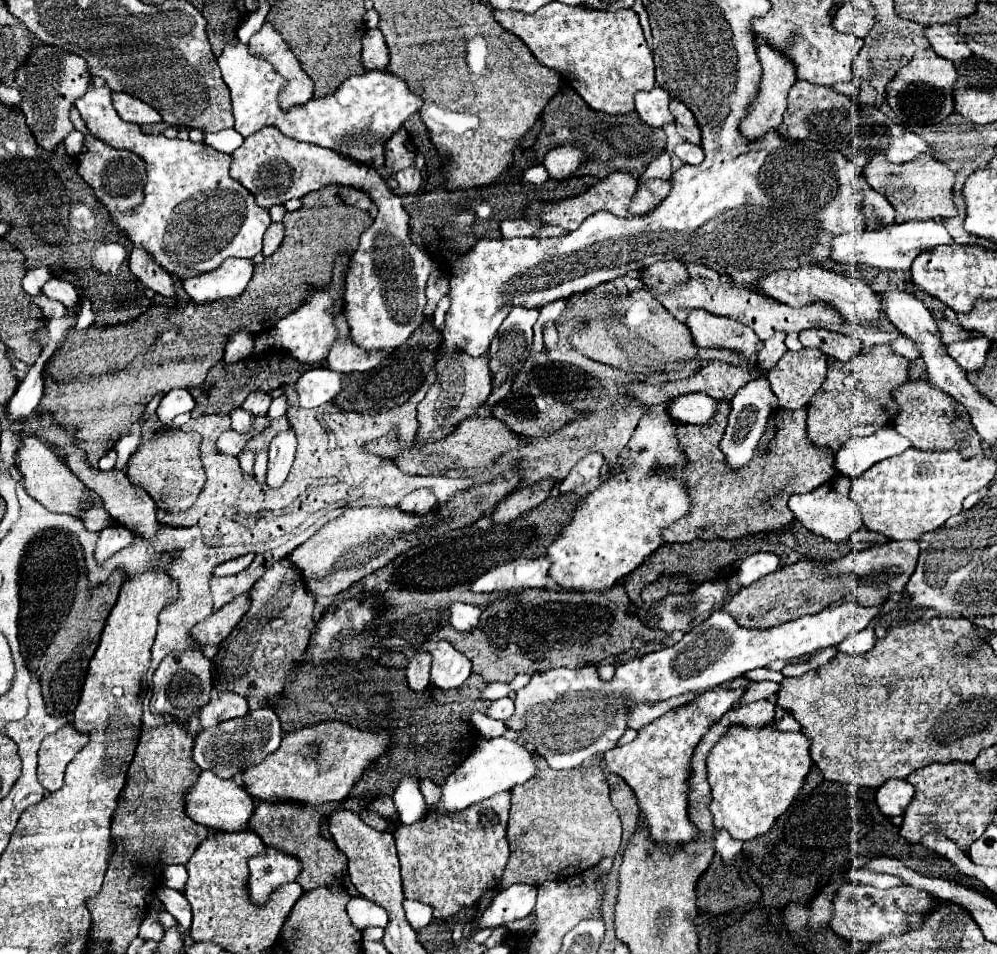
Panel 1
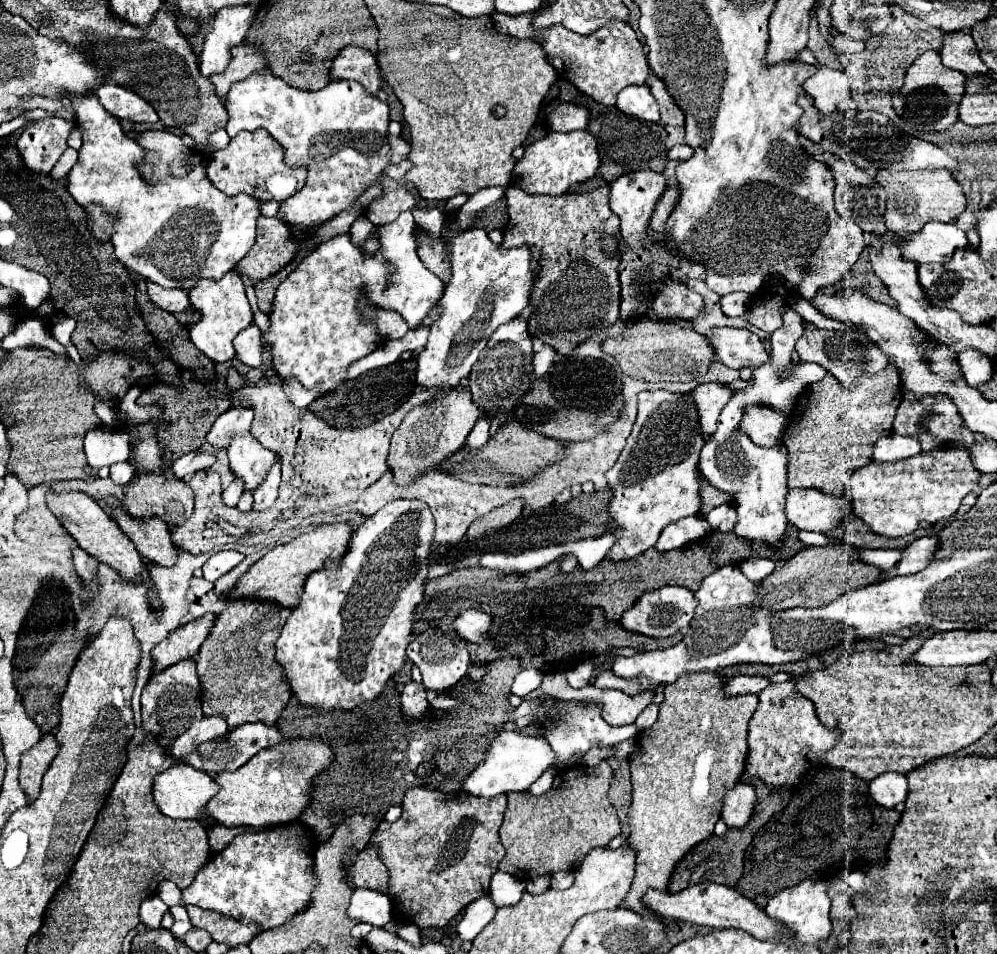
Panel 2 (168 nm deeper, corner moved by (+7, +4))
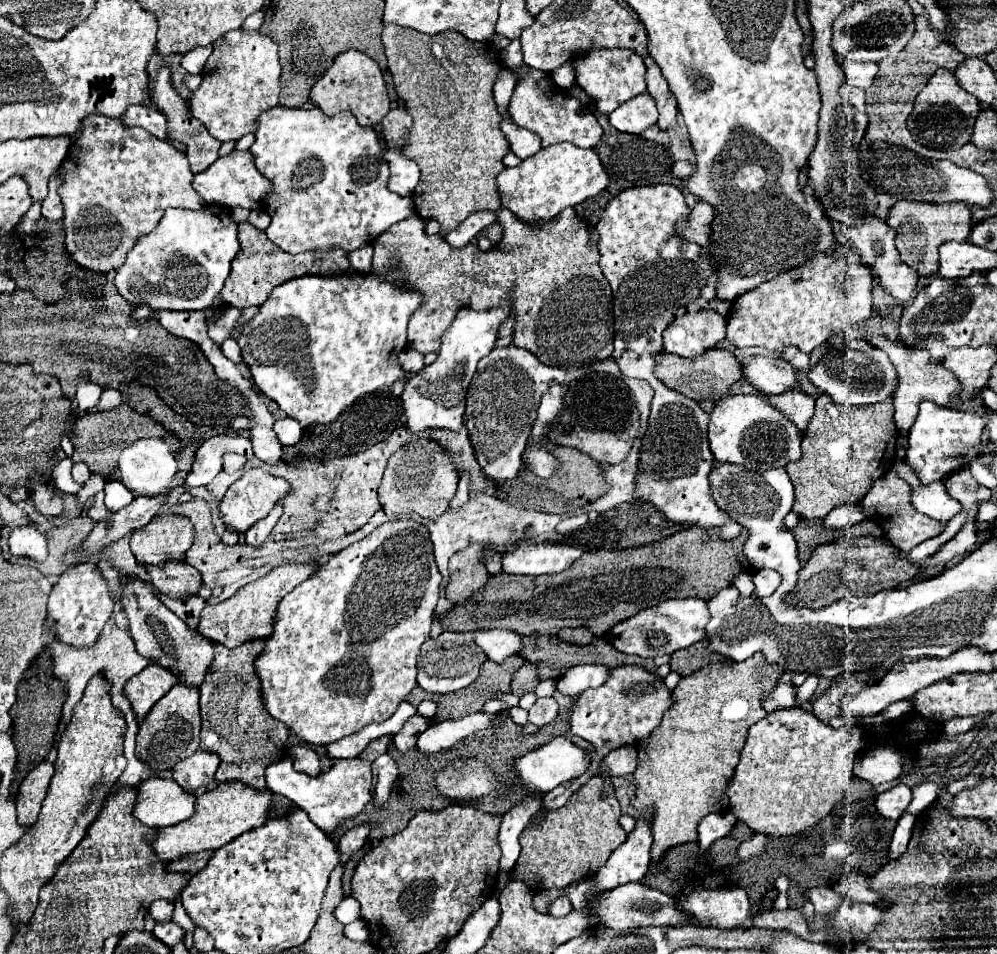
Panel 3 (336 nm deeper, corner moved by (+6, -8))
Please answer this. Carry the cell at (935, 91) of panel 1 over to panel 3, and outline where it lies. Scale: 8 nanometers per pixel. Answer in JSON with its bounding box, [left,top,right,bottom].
[907,69,981,149]

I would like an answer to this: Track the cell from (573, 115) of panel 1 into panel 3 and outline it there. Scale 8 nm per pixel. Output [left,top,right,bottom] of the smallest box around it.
[567,85,673,195]

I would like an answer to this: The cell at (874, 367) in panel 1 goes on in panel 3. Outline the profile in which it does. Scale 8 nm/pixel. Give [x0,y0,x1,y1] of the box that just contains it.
[785,393,897,519]

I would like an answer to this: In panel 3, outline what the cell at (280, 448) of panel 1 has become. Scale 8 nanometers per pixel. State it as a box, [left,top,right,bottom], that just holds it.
[245,503,283,545]

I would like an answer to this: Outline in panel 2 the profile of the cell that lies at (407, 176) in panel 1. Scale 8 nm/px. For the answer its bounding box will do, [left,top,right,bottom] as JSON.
[388,135,410,163]

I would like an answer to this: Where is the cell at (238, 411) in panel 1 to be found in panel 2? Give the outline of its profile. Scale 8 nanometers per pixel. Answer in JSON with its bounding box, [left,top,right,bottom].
[228,433,276,493]

